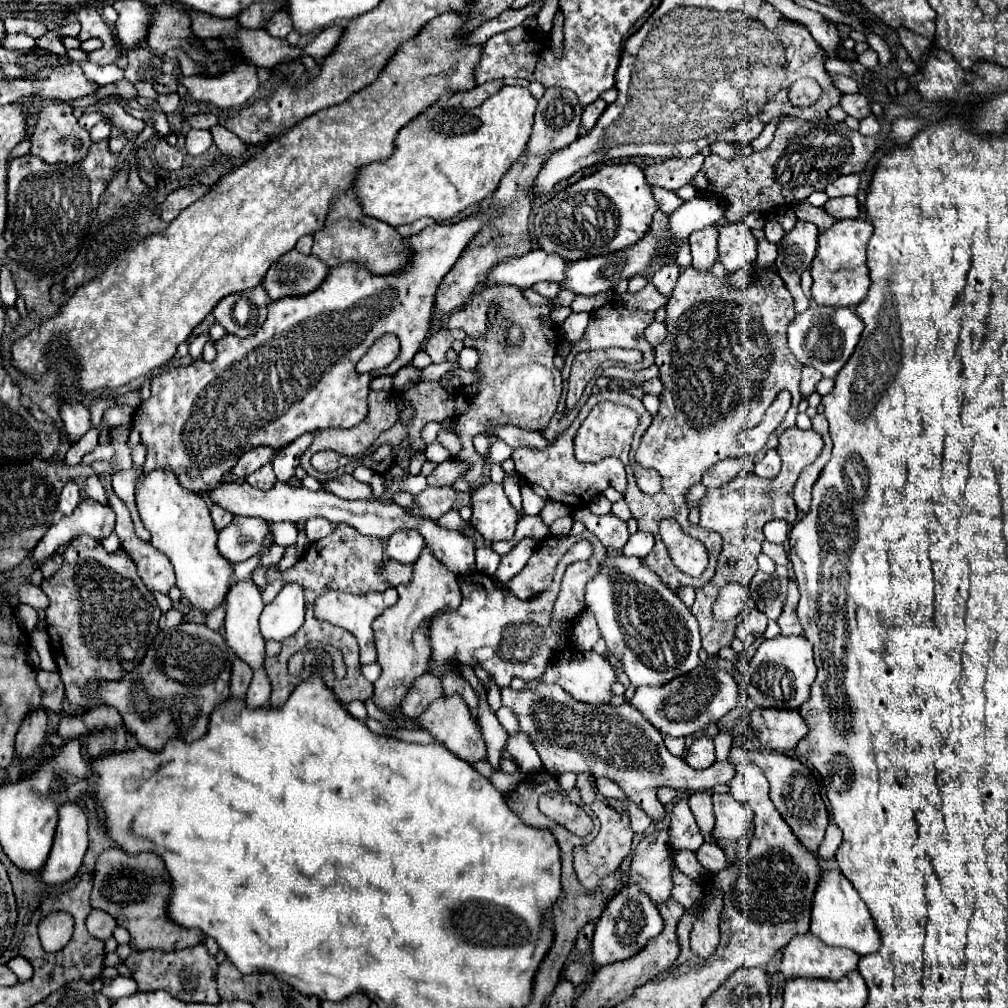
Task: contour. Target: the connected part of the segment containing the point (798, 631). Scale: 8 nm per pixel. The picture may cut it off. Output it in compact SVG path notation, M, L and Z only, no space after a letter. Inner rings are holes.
M790 582L790 588L788 588L788 600L784 604L784 612L782 616L778 618L778 624L782 628L782 634L792 634L792 636L802 636L804 630L802 630L802 624L796 616L796 606L798 606L798 598L800 598L800 592L796 588L794 582Z

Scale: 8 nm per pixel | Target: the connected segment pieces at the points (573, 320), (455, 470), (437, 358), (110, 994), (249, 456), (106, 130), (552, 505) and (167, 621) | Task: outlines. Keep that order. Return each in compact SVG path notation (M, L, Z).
M580 312L580 314L570 314L570 316L562 322L562 326L560 326L562 336L564 336L570 344L582 340L582 338L584 338L584 332L586 332L586 326L588 326L588 320L590 320L590 316L584 314L584 312Z
M446 460L438 464L432 474L428 476L430 486L452 486L454 480L458 480L466 472L466 466L456 460Z
M440 328L434 336L428 338L424 350L430 354L430 358L432 358L434 364L440 364L440 362L446 360L446 352L448 352L448 348L452 346L452 343L455 340L464 340L465 337L466 333L463 330Z
M116 976L112 980L108 980L104 986L102 986L102 994L108 998L108 1000L118 1000L122 996L130 996L134 994L138 988L136 988L136 982L132 978L126 978L126 976Z
M256 446L256 448L250 448L246 450L240 460L236 462L236 466L232 468L232 476L234 478L246 478L248 474L256 472L258 468L262 468L264 464L272 462L274 458L274 450L268 448L268 446Z
M102 120L102 124L96 124L90 130L90 138L92 138L92 142L100 142L100 140L110 138L110 122L108 120Z
M548 502L546 504L546 508L542 510L542 520L544 520L544 524L546 526L550 526L556 518L560 518L560 516L566 516L566 514L570 514L570 508L568 506L564 506L564 504L556 504L556 502Z
M168 610L160 616L160 628L174 628L176 624L180 624L182 614L178 610Z

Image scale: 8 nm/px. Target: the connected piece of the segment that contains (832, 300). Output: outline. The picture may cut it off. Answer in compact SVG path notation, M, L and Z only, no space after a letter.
M864 218L834 220L834 224L820 234L816 260L812 262L812 298L818 306L850 306L864 300L870 288L870 272L866 266L866 246L874 232L872 222Z

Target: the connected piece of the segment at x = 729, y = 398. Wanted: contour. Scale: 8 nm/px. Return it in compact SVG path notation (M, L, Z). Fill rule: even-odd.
M752 262L746 266L746 270L750 272L752 280L740 288L740 296L744 298L734 298L734 284L728 280L728 276L716 278L712 272L698 272L694 266L680 272L678 284L666 304L668 336L656 346L656 364L660 368L658 378L664 384L660 394L660 410L642 436L642 444L638 448L638 454L642 452L640 464L660 472L662 490L652 496L644 494L638 490L632 468L626 468L626 504L630 506L632 516L638 520L638 528L656 538L656 546L644 558L644 562L674 592L684 584L692 588L704 586L714 576L716 560L722 550L720 534L712 534L702 526L690 524L686 504L688 490L698 484L702 474L716 462L744 456L744 450L736 440L738 432L758 424L778 392L788 390L792 394L790 426L794 426L798 414L798 382L802 364L788 352L786 344L786 328L796 314L794 300L784 280L778 276L776 264L762 268ZM664 518L674 518L684 532L706 546L710 566L702 576L686 576L674 566L666 544L658 534L658 526Z

